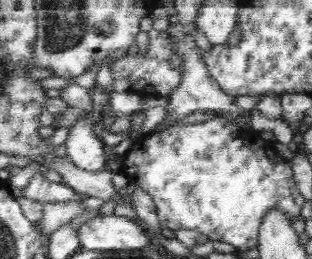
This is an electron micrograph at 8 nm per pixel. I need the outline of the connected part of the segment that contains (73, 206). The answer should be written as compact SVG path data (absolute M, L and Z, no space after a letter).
M82 199L78 201L48 203L43 208L42 219L40 219L40 223L36 227L44 237L48 237L53 231L60 229L62 225L70 223L72 219L87 213L82 204Z

